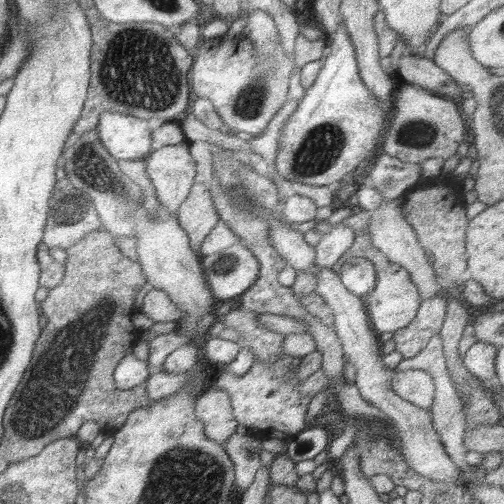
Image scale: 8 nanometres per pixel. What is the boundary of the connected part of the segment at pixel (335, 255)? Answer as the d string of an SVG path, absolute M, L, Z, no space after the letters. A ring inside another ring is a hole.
M335 224L329 228L329 232L323 232L321 240L315 246L315 264L319 268L333 268L341 256L347 256L351 246L355 242L353 228L341 224Z

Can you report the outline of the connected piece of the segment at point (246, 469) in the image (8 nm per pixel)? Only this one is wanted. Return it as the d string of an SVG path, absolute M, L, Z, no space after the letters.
M231 434L225 442L225 454L233 460L235 466L235 488L247 490L253 484L255 472L261 468L259 452L261 442L253 438L245 438L243 434Z

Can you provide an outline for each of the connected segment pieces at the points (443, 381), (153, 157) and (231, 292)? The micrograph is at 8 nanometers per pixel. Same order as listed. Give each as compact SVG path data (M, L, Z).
M435 334L431 340L429 340L429 344L417 354L417 356L413 356L411 360L401 360L399 364L397 364L397 372L403 372L403 370L421 370L421 372L425 372L425 374L429 374L431 376L431 380L433 380L433 384L435 384L435 396L433 396L433 406L429 408L431 410L431 414L433 414L433 428L435 428L435 432L437 432L437 436L439 436L439 440L441 440L441 446L443 446L443 450L449 454L449 458L463 470L463 486L467 486L469 482L473 482L473 480L477 480L477 472L475 472L475 468L471 468L471 466L467 466L465 464L465 460L463 460L463 454L467 452L465 448L463 448L463 432L465 432L465 402L463 402L463 398L461 398L461 394L457 392L457 388L455 388L455 384L451 382L451 378L449 378L449 374L447 374L447 368L445 368L445 360L443 360L445 356L443 356L443 346L441 346L441 338L439 338L439 334Z
M187 142L151 152L145 156L145 168L155 186L155 198L161 204L159 208L177 214L183 200L189 196L197 174L197 164L187 150Z
M233 244L229 250L201 258L201 268L217 304L243 296L259 276L257 258L245 244Z

